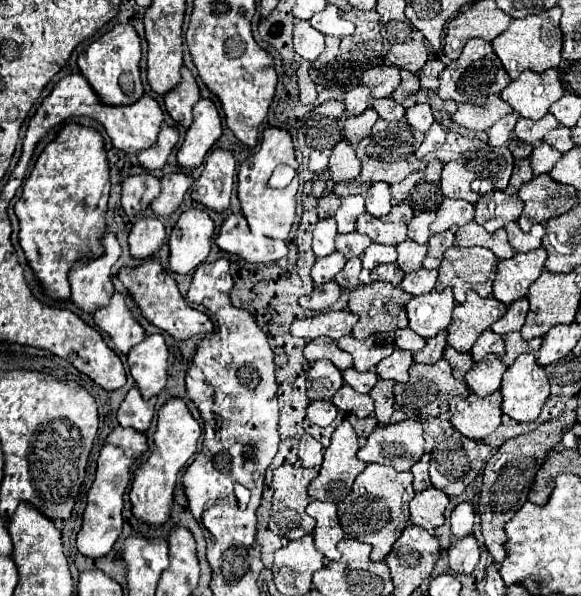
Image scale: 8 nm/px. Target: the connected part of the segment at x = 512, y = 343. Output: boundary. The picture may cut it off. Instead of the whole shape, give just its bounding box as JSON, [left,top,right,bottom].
[501,333,541,365]

